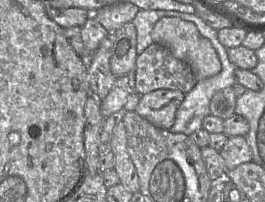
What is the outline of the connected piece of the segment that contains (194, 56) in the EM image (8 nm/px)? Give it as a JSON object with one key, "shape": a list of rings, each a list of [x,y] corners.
{"shape":[[[162,17],[152,29],[153,43],[167,47],[192,70],[196,82],[221,71],[221,62],[210,40],[192,22],[177,17]]]}

